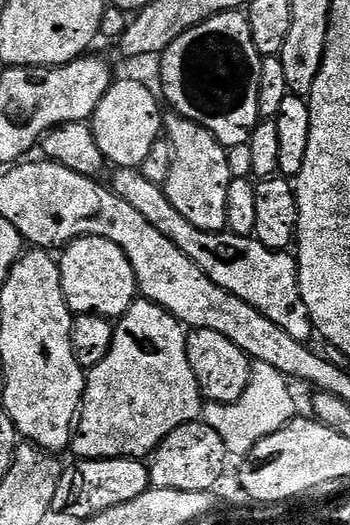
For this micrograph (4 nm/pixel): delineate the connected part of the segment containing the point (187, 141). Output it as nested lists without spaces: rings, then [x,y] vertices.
[[[172,114],[166,120],[166,136],[172,141],[174,150],[174,170],[170,170],[170,178],[162,185],[166,198],[186,218],[186,222],[194,222],[198,230],[207,232],[222,232],[227,229],[226,222],[226,194],[230,194],[230,162],[228,149],[223,148],[198,122],[188,120],[179,114]]]

